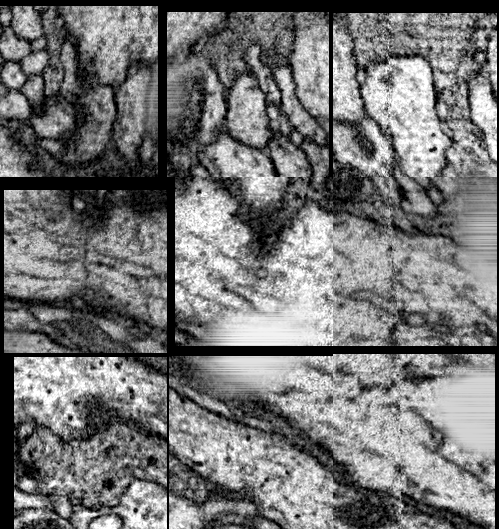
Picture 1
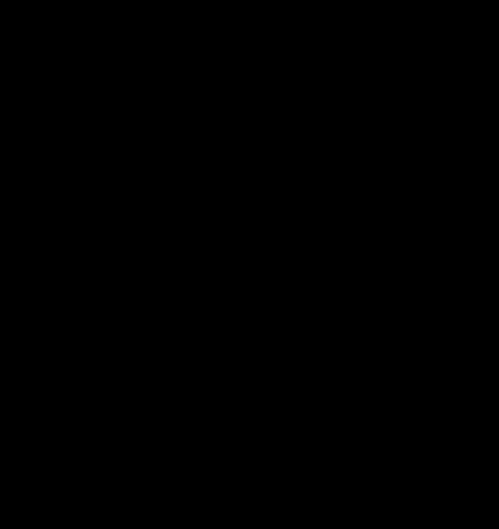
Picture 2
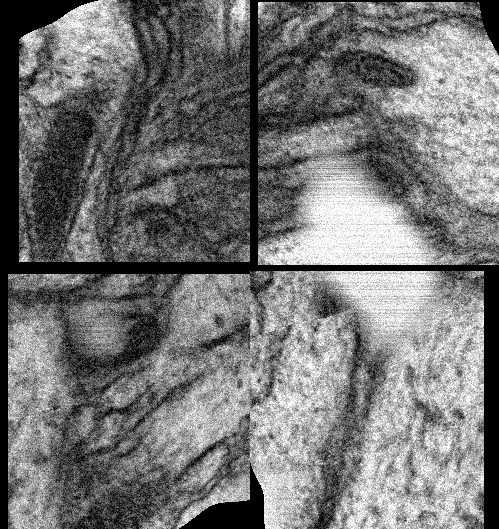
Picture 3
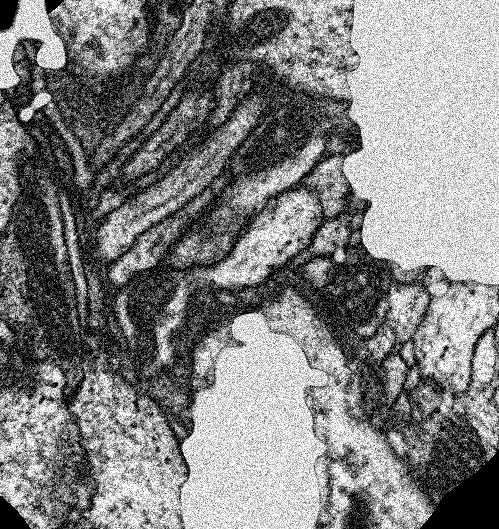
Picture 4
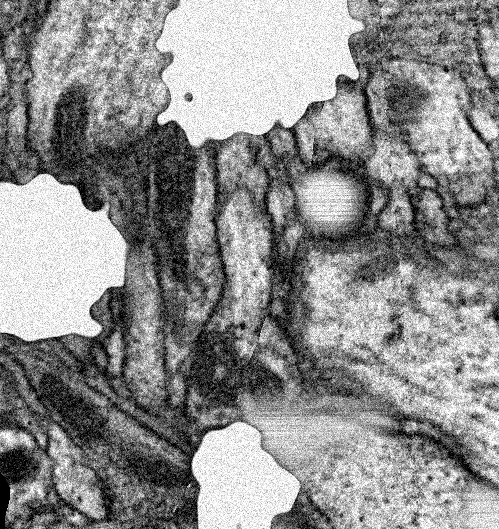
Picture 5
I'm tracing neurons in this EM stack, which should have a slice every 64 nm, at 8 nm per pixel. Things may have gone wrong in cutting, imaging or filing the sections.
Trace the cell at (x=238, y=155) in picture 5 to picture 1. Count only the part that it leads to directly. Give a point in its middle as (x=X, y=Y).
(x=247, y=122)

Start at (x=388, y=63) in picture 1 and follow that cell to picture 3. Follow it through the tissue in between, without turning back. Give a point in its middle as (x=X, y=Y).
(x=232, y=376)

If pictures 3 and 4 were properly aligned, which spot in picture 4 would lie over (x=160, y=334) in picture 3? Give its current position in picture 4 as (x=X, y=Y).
(x=391, y=268)

